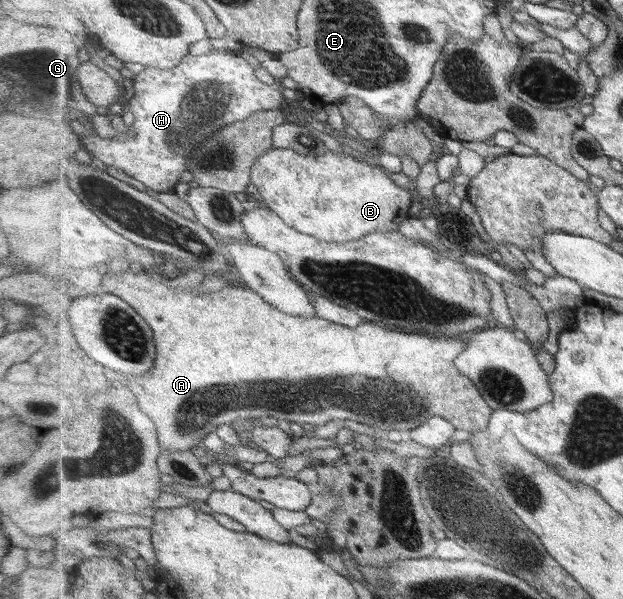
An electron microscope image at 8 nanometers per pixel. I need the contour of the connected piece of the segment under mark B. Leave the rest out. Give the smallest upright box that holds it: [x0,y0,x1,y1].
[251,147,412,244]

